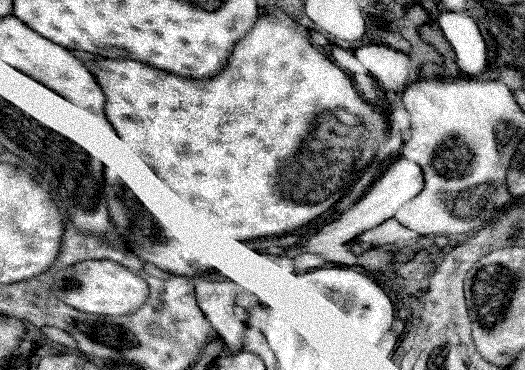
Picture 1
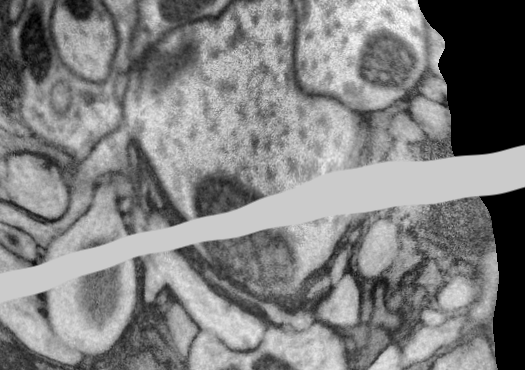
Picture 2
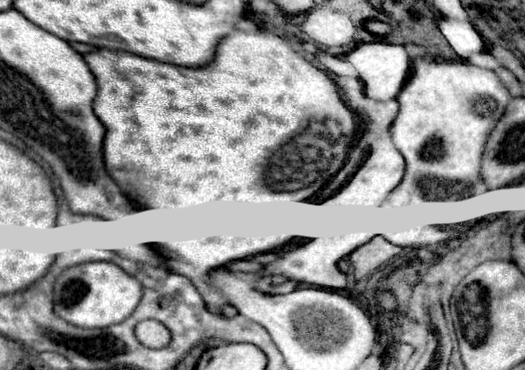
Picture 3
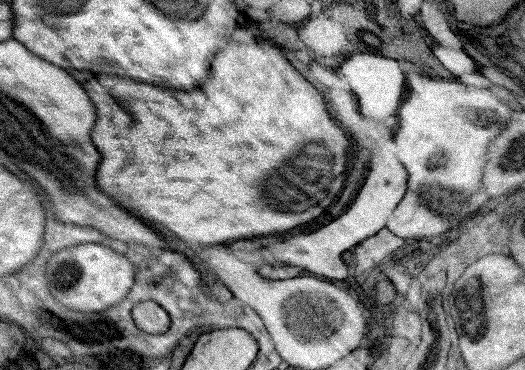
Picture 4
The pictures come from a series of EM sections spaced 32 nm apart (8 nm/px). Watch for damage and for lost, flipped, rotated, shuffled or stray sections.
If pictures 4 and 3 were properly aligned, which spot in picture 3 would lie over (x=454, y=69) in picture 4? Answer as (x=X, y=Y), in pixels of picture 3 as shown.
(x=459, y=47)

